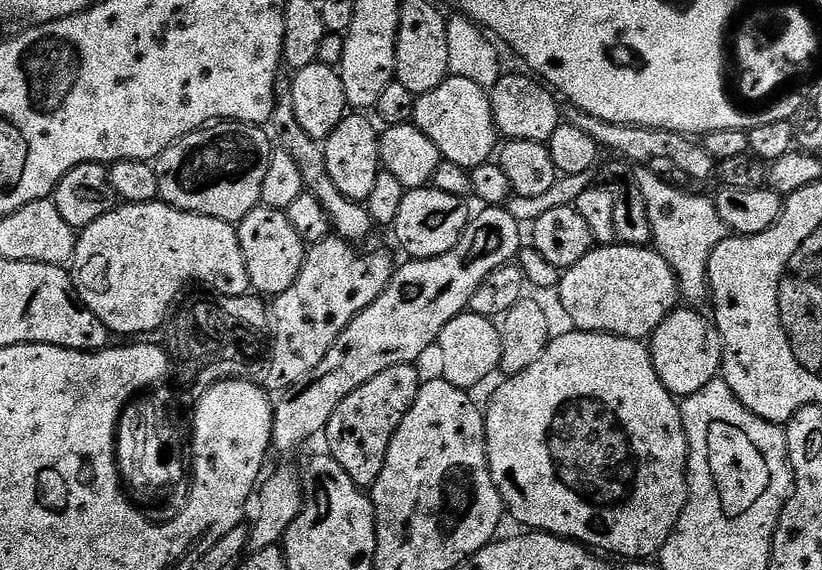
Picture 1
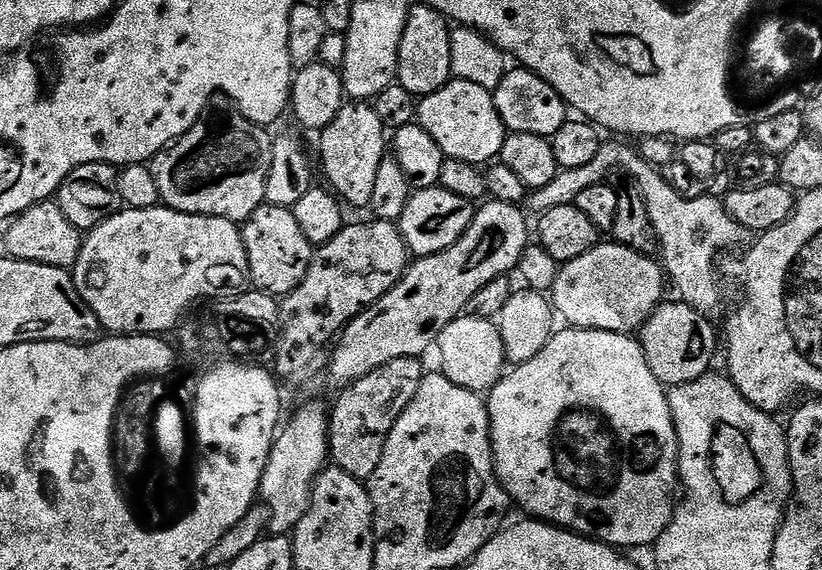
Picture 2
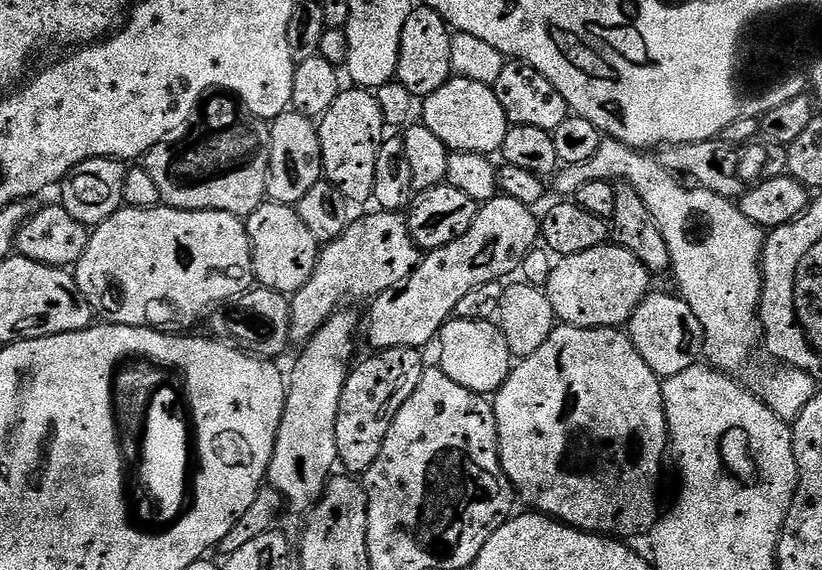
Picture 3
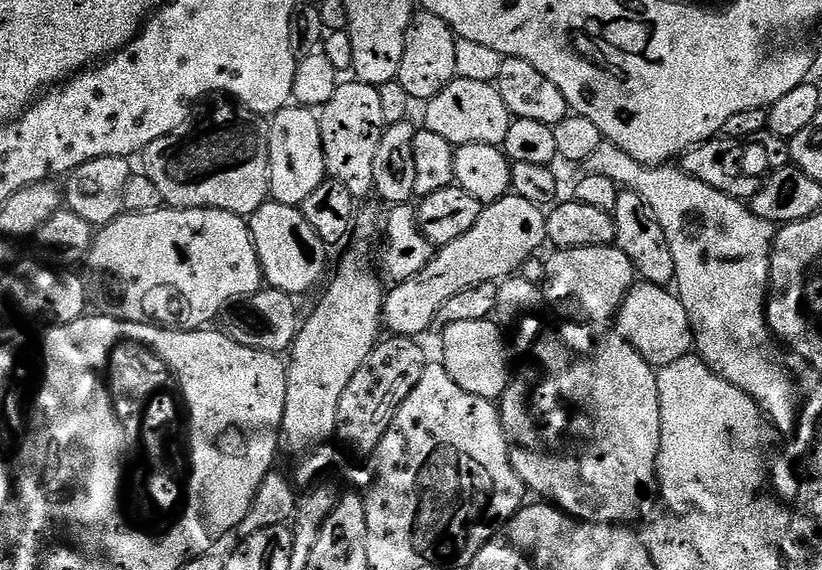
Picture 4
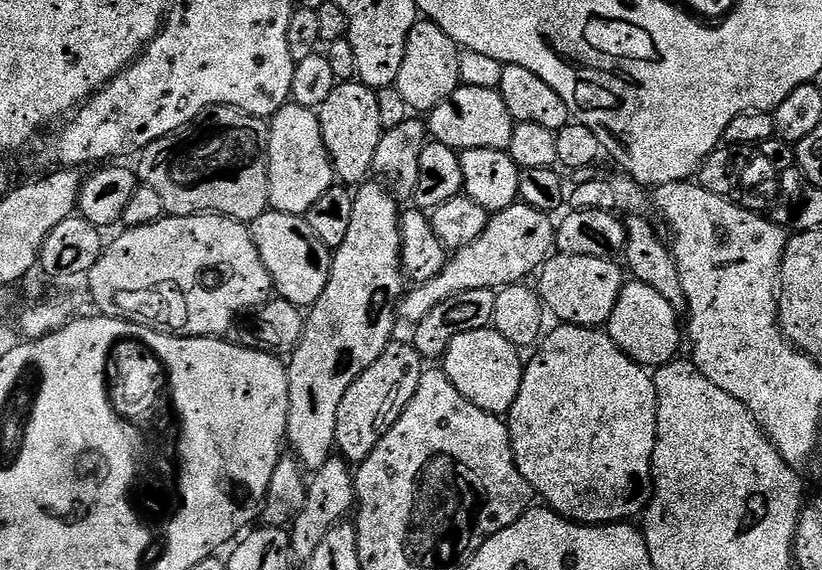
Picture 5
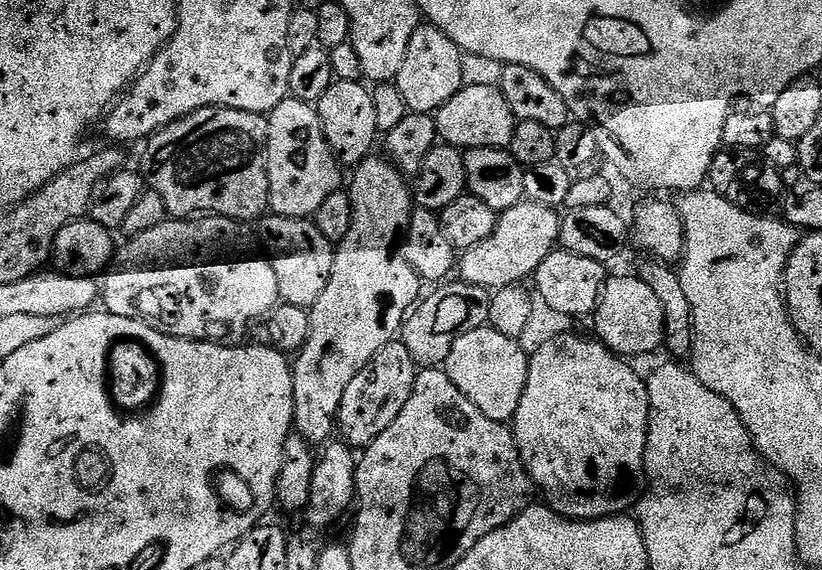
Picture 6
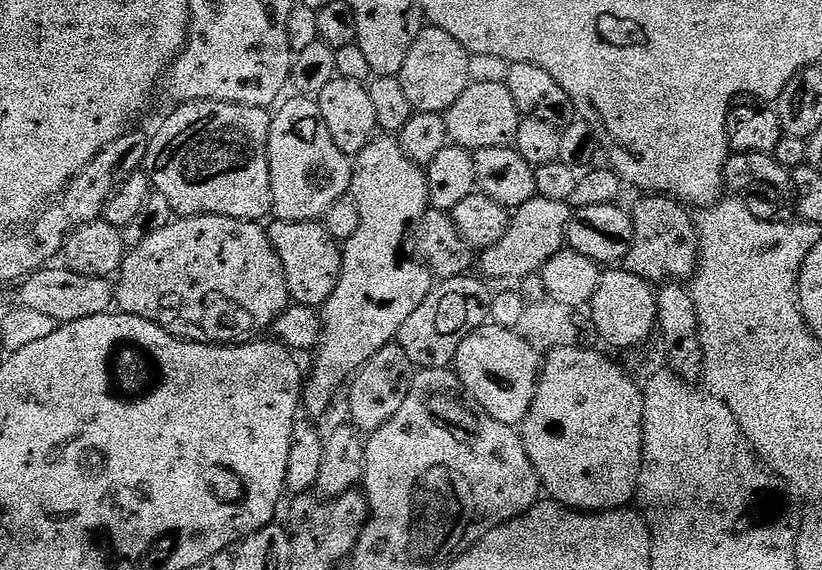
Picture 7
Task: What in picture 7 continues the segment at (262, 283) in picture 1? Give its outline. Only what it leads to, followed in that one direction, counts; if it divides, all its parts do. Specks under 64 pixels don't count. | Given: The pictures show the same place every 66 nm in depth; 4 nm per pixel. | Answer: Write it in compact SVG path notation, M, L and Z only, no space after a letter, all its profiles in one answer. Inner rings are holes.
M282 220L273 225L273 228L267 229L267 233L282 262L289 297L297 304L319 309L336 289L336 283L340 277L341 245L324 229L323 223L315 220L306 222Z

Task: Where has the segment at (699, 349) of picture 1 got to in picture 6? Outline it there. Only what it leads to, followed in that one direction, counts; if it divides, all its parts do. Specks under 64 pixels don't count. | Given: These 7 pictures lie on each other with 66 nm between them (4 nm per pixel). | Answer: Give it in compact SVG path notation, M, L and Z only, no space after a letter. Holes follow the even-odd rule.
M639 275L616 276L609 279L600 296L600 305L594 313L596 332L601 344L618 356L648 356L651 352L663 349L666 344L666 317L664 307L654 290Z

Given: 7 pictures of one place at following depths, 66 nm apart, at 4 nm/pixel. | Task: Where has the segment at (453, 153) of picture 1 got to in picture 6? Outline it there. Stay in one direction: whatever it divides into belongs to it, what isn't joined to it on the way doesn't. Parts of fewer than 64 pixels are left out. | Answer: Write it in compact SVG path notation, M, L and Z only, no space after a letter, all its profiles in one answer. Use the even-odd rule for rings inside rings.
M466 86L450 102L446 102L435 113L436 130L443 143L453 148L467 150L470 148L507 149L516 133L517 118L499 88L490 86Z

